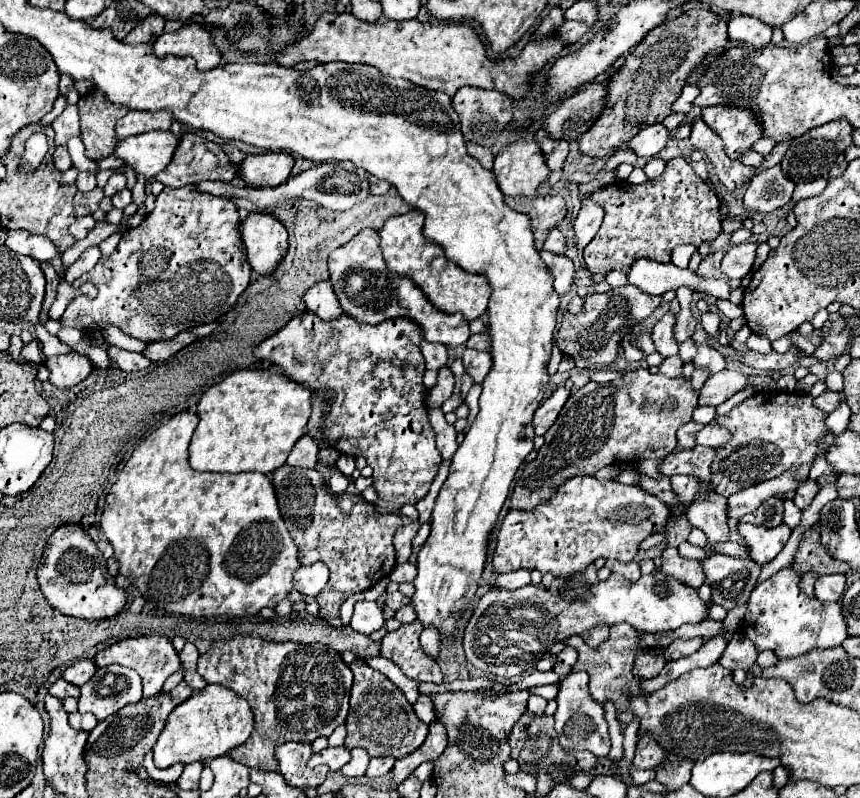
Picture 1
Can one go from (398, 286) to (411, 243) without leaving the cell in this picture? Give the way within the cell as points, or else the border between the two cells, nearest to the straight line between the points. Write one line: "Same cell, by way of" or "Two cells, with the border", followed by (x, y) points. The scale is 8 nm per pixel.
Two cells, with the border (379, 232), (382, 257), (388, 266), (389, 272), (412, 279), (416, 287), (426, 296), (429, 304), (432, 304), (439, 312), (446, 313)

